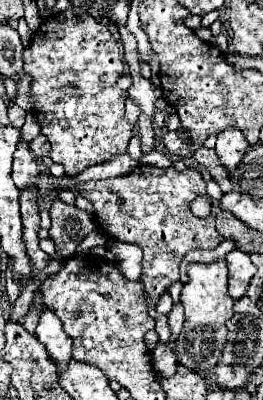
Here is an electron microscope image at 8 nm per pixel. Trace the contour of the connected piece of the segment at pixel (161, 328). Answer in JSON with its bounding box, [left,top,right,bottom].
[148,309,171,343]

